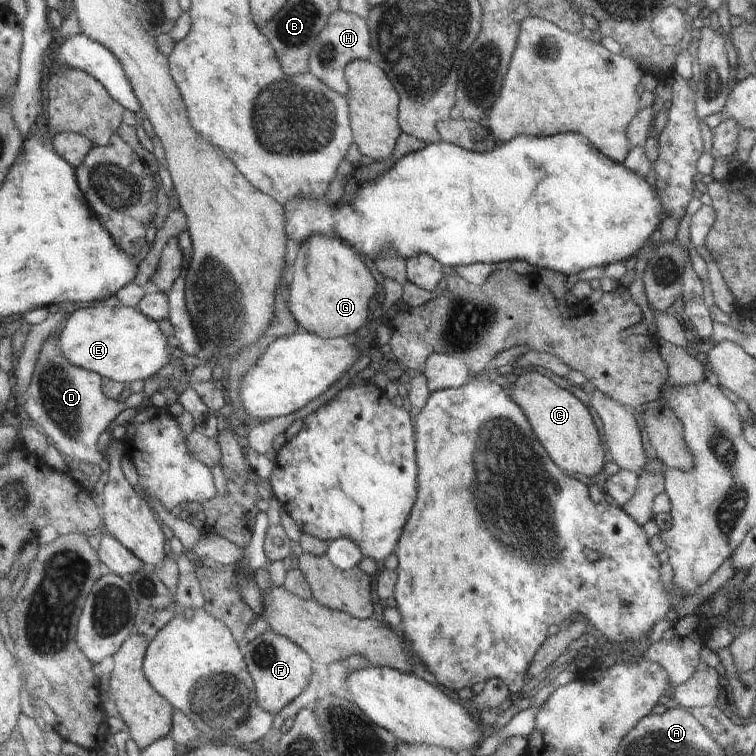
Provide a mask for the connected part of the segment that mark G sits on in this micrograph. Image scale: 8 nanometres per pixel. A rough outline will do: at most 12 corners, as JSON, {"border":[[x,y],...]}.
{"border":[[295,246],[290,310],[322,338],[366,324],[376,282],[352,246]]}

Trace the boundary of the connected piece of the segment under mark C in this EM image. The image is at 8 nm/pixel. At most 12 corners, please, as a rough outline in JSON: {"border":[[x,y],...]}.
{"border":[[538,372],[511,395],[564,474],[594,476],[604,446],[588,408]]}

